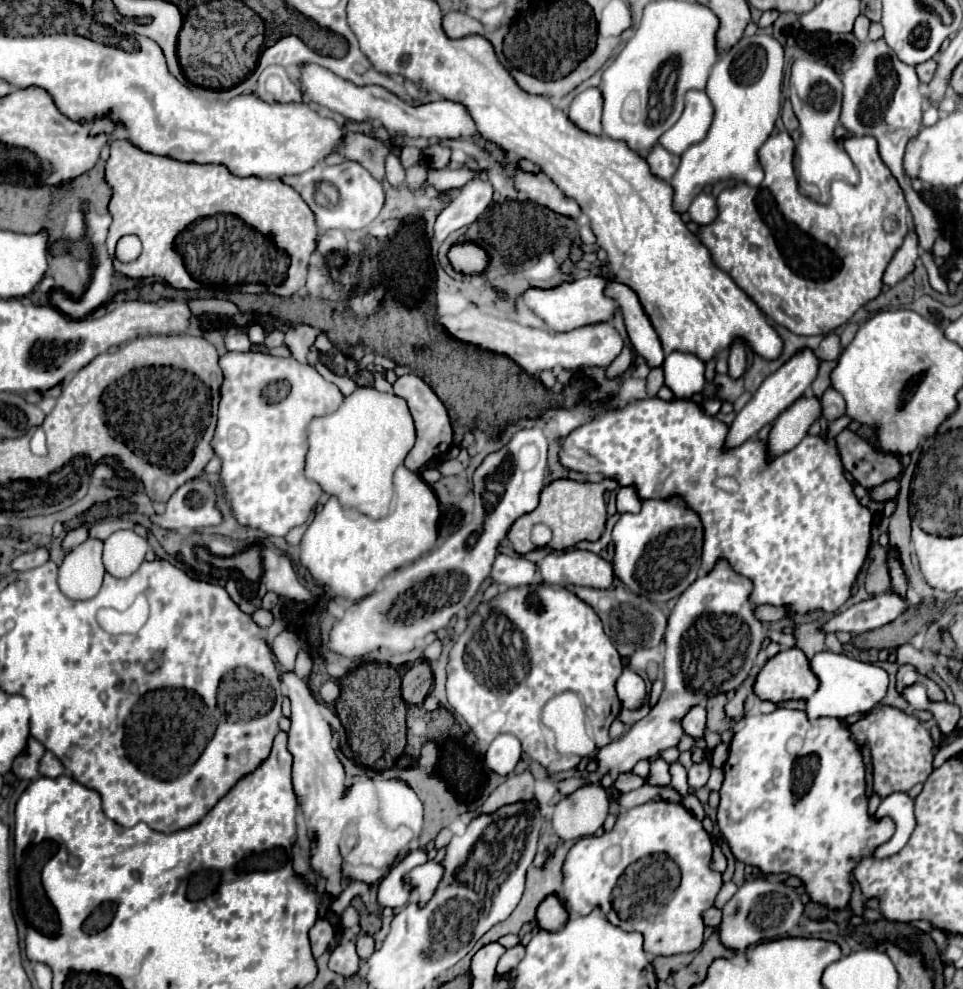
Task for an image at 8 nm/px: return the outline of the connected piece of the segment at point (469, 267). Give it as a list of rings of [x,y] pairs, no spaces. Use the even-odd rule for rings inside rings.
[[[462,240],[450,246],[448,260],[456,272],[462,274],[484,274],[490,266],[490,254],[472,240]]]

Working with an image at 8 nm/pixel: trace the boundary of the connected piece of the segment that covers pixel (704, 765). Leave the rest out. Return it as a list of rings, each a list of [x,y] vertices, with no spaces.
[[[704,760],[700,764],[692,764],[692,768],[688,770],[688,784],[690,784],[690,788],[698,790],[698,788],[706,786],[708,776],[710,776],[710,764],[708,764],[708,760]]]

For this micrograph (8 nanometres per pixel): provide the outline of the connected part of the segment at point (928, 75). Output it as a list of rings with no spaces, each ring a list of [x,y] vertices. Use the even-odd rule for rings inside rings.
[[[930,60],[930,62],[922,62],[916,66],[916,72],[918,72],[918,78],[922,82],[930,82],[934,78],[934,70],[936,70],[936,60]]]

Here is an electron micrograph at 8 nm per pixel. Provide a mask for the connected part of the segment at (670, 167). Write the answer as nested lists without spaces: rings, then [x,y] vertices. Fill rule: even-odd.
[[[656,144],[650,152],[650,156],[646,158],[646,162],[650,162],[650,170],[654,170],[654,174],[658,174],[658,178],[662,178],[664,182],[668,182],[674,174],[674,170],[678,168],[680,156],[670,154],[666,148],[662,148],[660,144]]]

